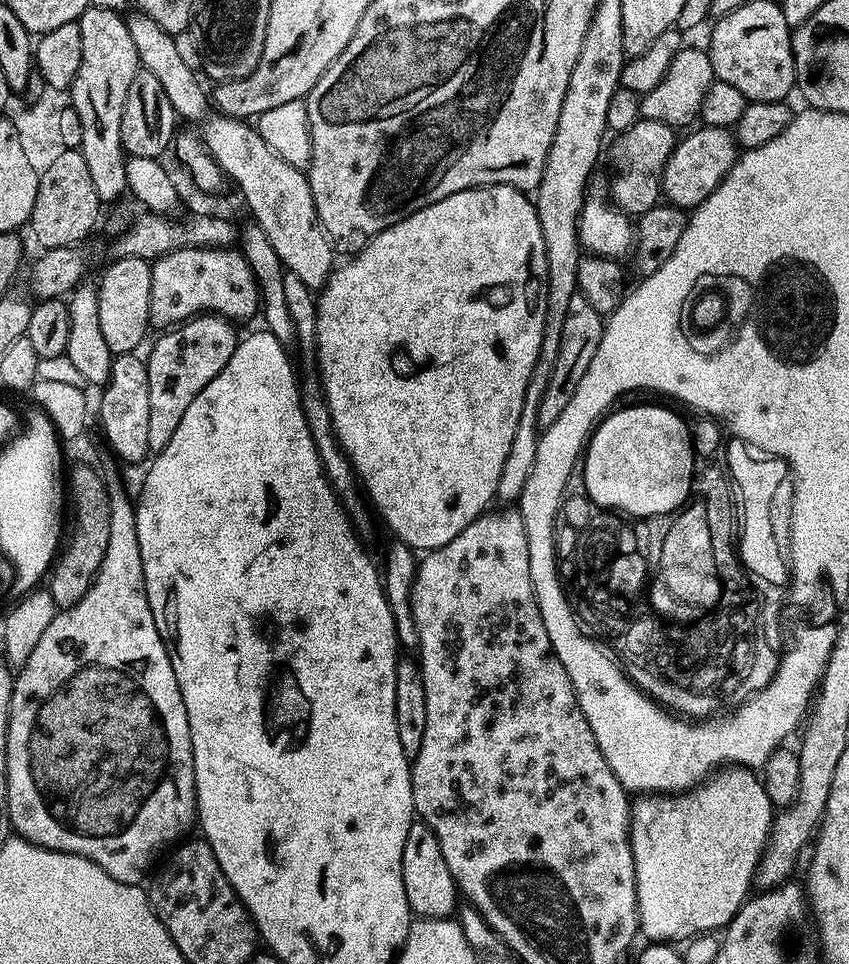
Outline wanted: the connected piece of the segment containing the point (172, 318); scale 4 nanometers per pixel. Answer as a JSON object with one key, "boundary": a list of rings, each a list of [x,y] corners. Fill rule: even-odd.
{"boundary":[[[192,246],[187,249],[188,265],[176,264],[173,268],[152,268],[152,302],[150,305],[150,320],[153,325],[168,324],[164,326],[176,326],[197,314],[219,314],[225,318],[232,316],[252,316],[256,312],[256,276],[254,268],[249,264],[240,264],[236,256],[231,256],[228,250],[213,250],[208,246]],[[227,264],[236,264],[240,268],[240,276],[244,280],[236,280],[236,284],[230,284],[227,275],[222,274]]]}

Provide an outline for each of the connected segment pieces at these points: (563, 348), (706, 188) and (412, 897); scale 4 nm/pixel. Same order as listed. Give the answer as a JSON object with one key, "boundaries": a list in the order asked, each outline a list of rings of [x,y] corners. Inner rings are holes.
{"boundaries":[[[[575,294],[570,298],[565,325],[562,328],[561,344],[558,346],[557,361],[554,362],[553,374],[550,375],[545,397],[538,406],[537,422],[541,429],[549,428],[558,418],[558,414],[562,414],[562,410],[566,410],[578,382],[582,382],[582,374],[586,374],[586,370],[598,350],[598,342],[604,333],[605,321],[602,316],[600,320],[600,316],[596,312],[599,312],[597,305],[591,304],[583,294]]],[[[700,126],[697,132],[681,139],[668,155],[668,163],[664,165],[662,181],[670,191],[684,191],[683,207],[695,209],[710,193],[719,186],[721,179],[728,174],[728,169],[738,159],[738,145],[733,133],[724,126]]],[[[413,822],[406,834],[406,846],[402,846],[402,882],[406,886],[406,902],[413,917],[422,920],[447,920],[456,908],[458,889],[456,880],[450,874],[450,866],[446,866],[446,858],[442,858],[442,846],[438,846],[438,838],[434,830],[423,822]]]]}

